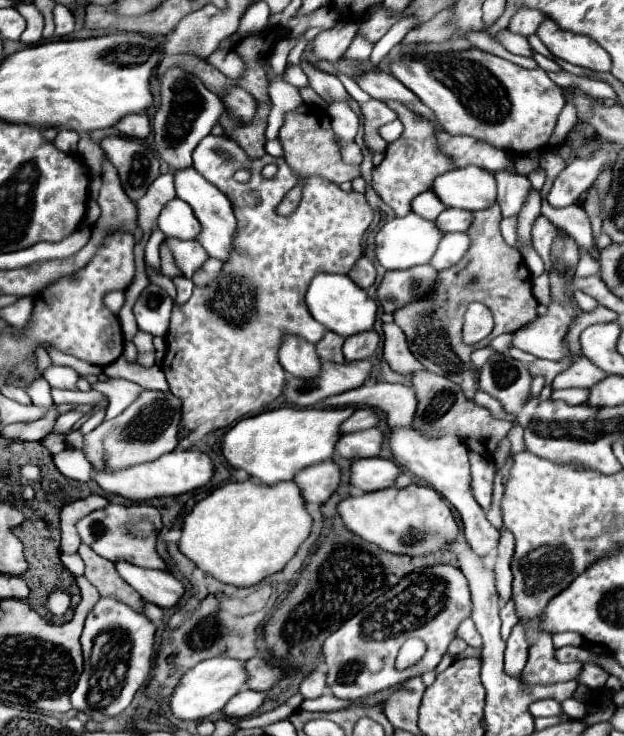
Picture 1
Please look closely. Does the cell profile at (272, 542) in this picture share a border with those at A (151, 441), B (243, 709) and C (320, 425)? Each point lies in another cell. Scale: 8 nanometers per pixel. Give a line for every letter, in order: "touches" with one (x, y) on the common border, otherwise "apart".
A: apart
B: apart
C: touches (270, 484)

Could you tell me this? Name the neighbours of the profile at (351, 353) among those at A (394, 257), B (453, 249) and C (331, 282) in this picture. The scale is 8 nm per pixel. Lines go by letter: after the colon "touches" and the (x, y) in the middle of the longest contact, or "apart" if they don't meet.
A: apart
B: apart
C: touches (358, 332)

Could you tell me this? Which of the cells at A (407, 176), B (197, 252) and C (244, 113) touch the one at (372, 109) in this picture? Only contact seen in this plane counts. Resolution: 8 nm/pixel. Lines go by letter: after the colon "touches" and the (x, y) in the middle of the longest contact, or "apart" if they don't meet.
A: touches (392, 109)
B: apart
C: apart

